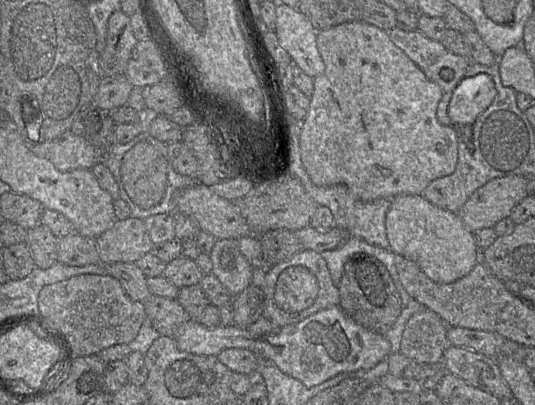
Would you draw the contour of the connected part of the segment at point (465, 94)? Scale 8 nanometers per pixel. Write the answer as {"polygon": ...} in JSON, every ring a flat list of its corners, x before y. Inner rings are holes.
{"polygon":[[485,73,464,77,452,91,448,115,453,124,472,124,493,102,497,90]]}

